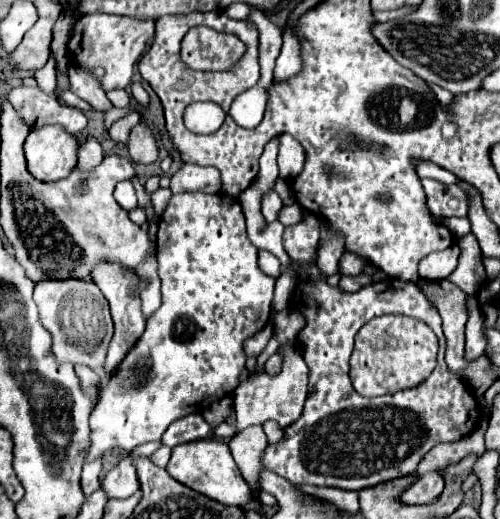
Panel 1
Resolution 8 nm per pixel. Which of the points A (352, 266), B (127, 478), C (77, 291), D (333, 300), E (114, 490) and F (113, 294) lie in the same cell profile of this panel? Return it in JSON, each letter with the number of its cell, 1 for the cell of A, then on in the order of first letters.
{"A":1,"B":2,"C":3,"D":4,"E":2,"F":5}

